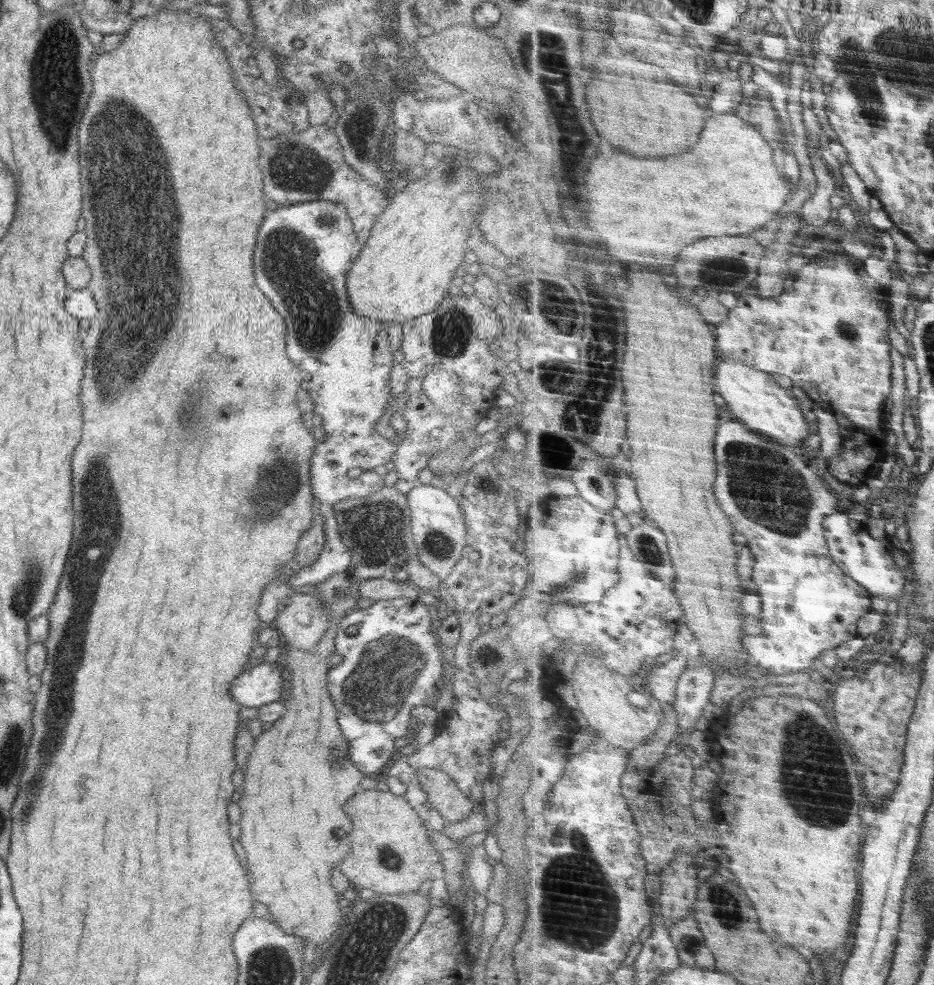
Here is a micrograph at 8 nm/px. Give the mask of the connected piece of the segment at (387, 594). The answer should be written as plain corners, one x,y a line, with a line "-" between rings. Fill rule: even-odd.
380,577
360,579
358,591
361,598
371,598
378,602
401,597
417,599
420,589
408,580
400,582
393,577

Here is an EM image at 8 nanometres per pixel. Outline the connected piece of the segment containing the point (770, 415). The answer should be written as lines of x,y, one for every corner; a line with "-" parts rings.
720,358
716,364
716,390
730,402
736,418
746,423
752,430
766,433
778,439
782,444
797,447
806,444
816,430
806,420
806,414
800,408
800,401
788,392
775,378
773,373
758,370
742,361
726,362

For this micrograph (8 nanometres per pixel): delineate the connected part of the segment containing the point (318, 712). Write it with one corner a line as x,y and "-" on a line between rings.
334,574
324,582
308,587
306,591
317,594
331,610
330,626
324,632
324,638
312,648
312,652
296,650
292,646
283,646
287,654
284,668
290,672
290,688
280,700
286,707
286,714
275,720
272,727
260,734
255,740
254,751
250,752
246,770
243,771
239,807
241,808
241,836
239,841
244,847
250,872
249,889
254,894
256,903
264,904
269,915
274,916
273,923
284,932
302,938
306,944
319,954
341,931
345,912
338,903
340,892
334,889
330,881
330,872
340,868
340,860
352,854
350,832
354,830
352,820
342,810
344,804
355,794
364,789
360,780
366,775
360,772
352,757
347,738
342,734
338,724
337,710
328,692
328,671
330,671
330,654
336,650
334,639
338,623
344,615
356,609
357,601
350,595
348,574

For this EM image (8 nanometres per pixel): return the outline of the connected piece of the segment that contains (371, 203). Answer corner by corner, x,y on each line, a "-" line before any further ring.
326,123
310,126
306,131
278,134
270,140
260,137
258,145
263,191
267,199
273,200
277,206
316,200
342,203
347,207
358,241
364,245
390,198
344,162
340,142
330,126

